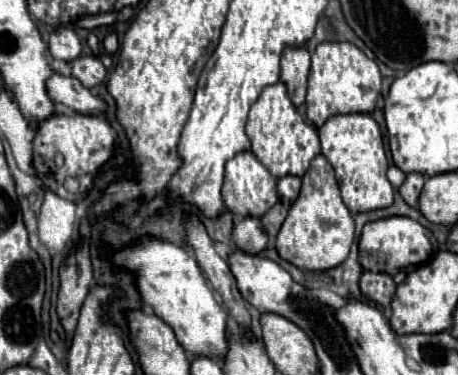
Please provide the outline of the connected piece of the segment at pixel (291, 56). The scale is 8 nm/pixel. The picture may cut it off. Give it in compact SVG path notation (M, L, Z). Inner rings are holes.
M304 46L284 48L280 58L280 80L288 86L288 96L294 106L300 106L306 96L306 80L310 72L310 52Z

